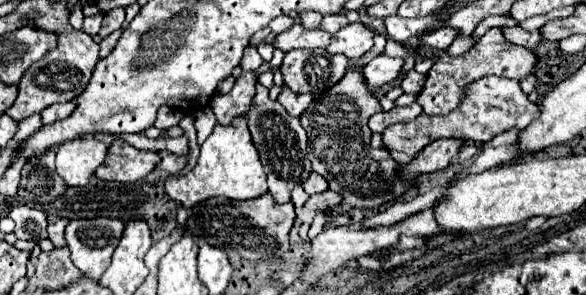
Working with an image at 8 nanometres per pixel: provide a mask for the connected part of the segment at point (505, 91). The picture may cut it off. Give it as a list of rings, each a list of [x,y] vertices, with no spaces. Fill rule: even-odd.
[[[485,76],[483,80],[477,80],[467,90],[467,100],[459,104],[453,112],[447,116],[417,116],[415,120],[407,124],[395,124],[389,126],[383,132],[383,144],[389,150],[407,152],[411,156],[419,154],[429,142],[439,138],[461,138],[461,140],[475,140],[475,142],[487,142],[493,136],[511,130],[511,128],[527,128],[533,120],[539,118],[539,104],[529,102],[529,98],[523,94],[519,82],[497,78],[497,76]]]

